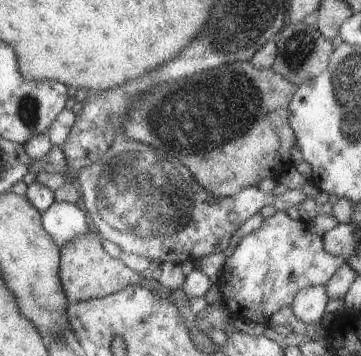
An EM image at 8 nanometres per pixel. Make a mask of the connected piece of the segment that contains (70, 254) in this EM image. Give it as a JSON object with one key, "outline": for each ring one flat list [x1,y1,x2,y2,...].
{"outline":[[85,231,68,241,59,248,58,278,65,294,65,304,96,299,125,288,127,285,137,285,140,277,134,270,129,269,120,259,108,255,99,241,100,236,92,231]]}

